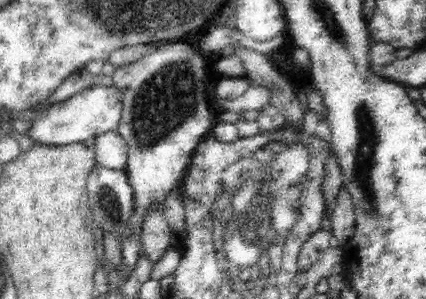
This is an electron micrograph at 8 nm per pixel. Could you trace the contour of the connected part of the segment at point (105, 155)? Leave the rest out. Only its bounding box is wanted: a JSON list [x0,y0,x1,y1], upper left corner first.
[93,131,128,169]

